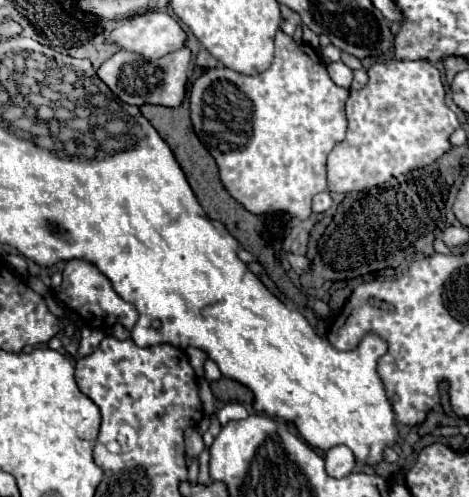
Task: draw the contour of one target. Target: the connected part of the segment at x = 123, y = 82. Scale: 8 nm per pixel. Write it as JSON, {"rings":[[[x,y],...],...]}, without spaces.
{"rings":[[[184,47],[180,51],[174,51],[172,55],[160,57],[156,61],[148,61],[142,55],[128,53],[128,51],[116,51],[110,59],[106,59],[100,69],[98,77],[110,87],[110,91],[122,99],[128,105],[164,105],[164,107],[180,107],[184,93],[186,93],[186,71],[190,63],[190,49]]]}

